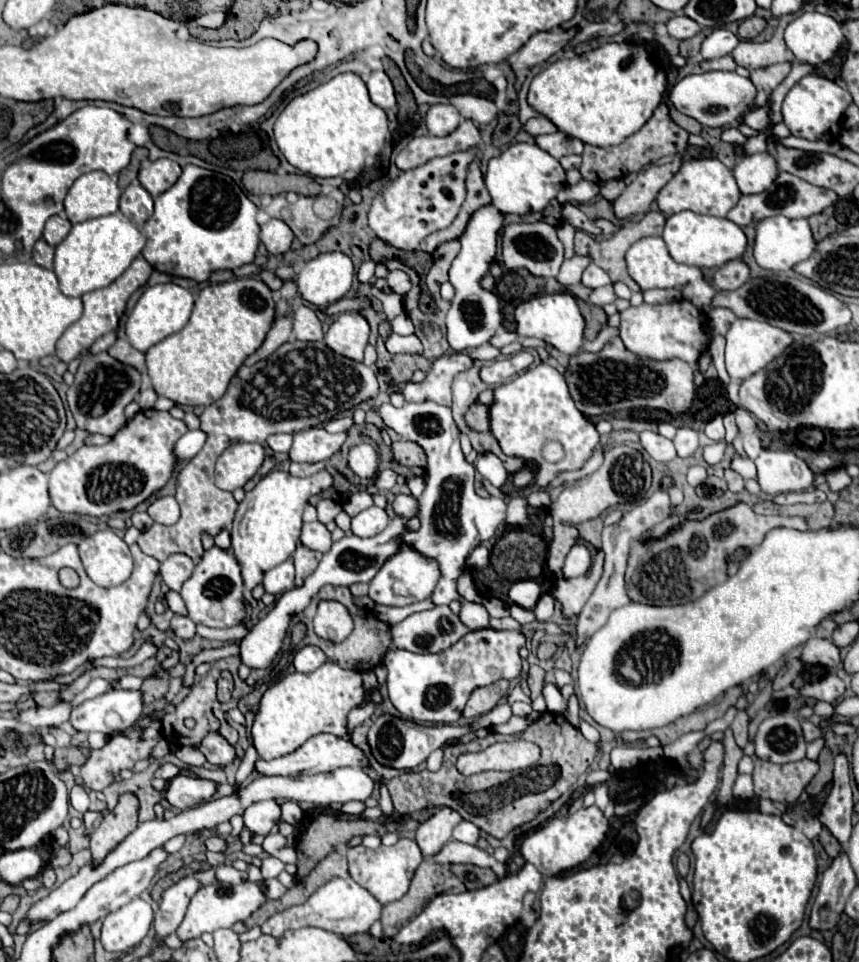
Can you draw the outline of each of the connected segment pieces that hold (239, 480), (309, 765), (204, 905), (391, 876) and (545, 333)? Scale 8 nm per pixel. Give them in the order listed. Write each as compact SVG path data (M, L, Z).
M230 444L216 460L216 486L228 492L232 492L234 488L242 488L260 470L262 462L262 444Z
M318 734L318 736L312 736L310 740L306 740L298 750L286 754L286 756L280 756L280 758L274 758L274 760L258 760L256 762L256 770L262 774L262 776L300 776L300 774L318 774L318 772L332 772L334 768L340 768L340 766L370 766L368 764L368 758L366 754L354 746L352 740L342 740L340 736L334 736L334 734Z
M216 882L210 886L202 886L190 900L186 916L184 916L182 924L178 926L176 934L180 940L190 940L190 938L198 938L204 932L216 932L218 928L230 928L232 924L246 920L264 902L266 902L266 896L264 896L262 888L254 882L242 882L238 886L228 886L228 884Z
M400 838L394 846L380 846L376 850L364 848L362 844L348 848L346 858L348 858L352 880L356 880L362 888L366 888L380 904L388 904L388 902L400 900L406 894L412 874L422 862L422 852L414 840Z
M560 292L560 294L546 294L546 296L530 298L516 306L514 318L516 318L516 334L518 336L540 338L546 344L558 348L560 352L564 352L568 356L580 352L580 346L584 342L584 336L582 336L584 320L582 320L582 314L580 314L572 294Z

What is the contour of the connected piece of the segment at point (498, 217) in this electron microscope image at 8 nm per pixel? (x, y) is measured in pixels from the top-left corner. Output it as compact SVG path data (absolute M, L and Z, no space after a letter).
M488 204L488 206L482 206L478 212L474 212L464 234L460 236L462 248L460 248L458 256L452 260L452 266L448 272L450 284L456 290L454 304L450 306L450 312L446 318L448 342L478 342L478 346L482 346L494 336L496 328L502 326L502 312L500 312L500 304L498 304L496 294L486 292L480 286L482 276L488 272L490 262L494 260L496 232L500 228L502 228L502 212L498 212L498 208Z

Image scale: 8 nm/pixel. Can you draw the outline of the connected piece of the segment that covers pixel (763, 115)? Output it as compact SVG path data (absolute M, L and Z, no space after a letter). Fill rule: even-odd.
M768 100L766 106L762 106L762 108L746 110L746 114L744 114L742 120L744 120L744 124L748 124L748 126L756 128L756 130L766 128L768 122L770 122L770 100Z

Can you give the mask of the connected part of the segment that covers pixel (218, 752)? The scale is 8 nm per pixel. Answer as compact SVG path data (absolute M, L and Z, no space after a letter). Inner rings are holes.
M210 732L202 740L200 750L212 766L228 766L236 758L234 746L230 746L218 732Z

